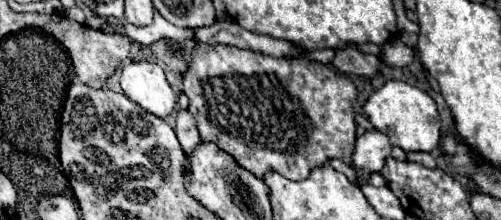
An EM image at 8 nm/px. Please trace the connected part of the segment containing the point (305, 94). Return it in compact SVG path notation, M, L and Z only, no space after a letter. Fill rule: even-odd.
M196 43L188 71L184 73L184 93L190 99L188 109L196 115L202 141L216 143L220 149L228 151L240 167L252 171L260 179L266 171L278 171L292 181L300 181L306 179L314 167L320 167L330 159L340 159L346 165L352 165L350 157L356 141L352 103L358 99L358 91L348 75L342 75L328 65L306 57L272 59L238 47Z

